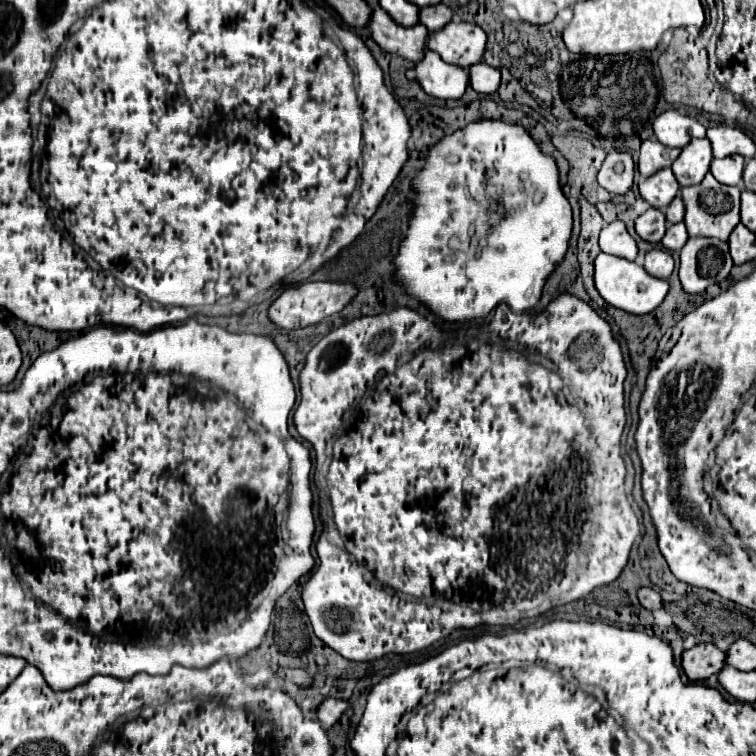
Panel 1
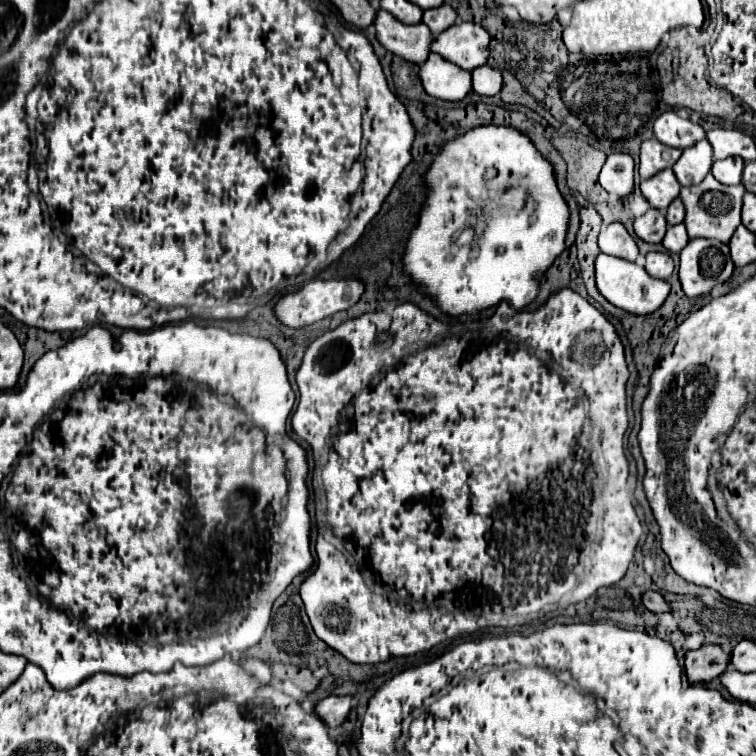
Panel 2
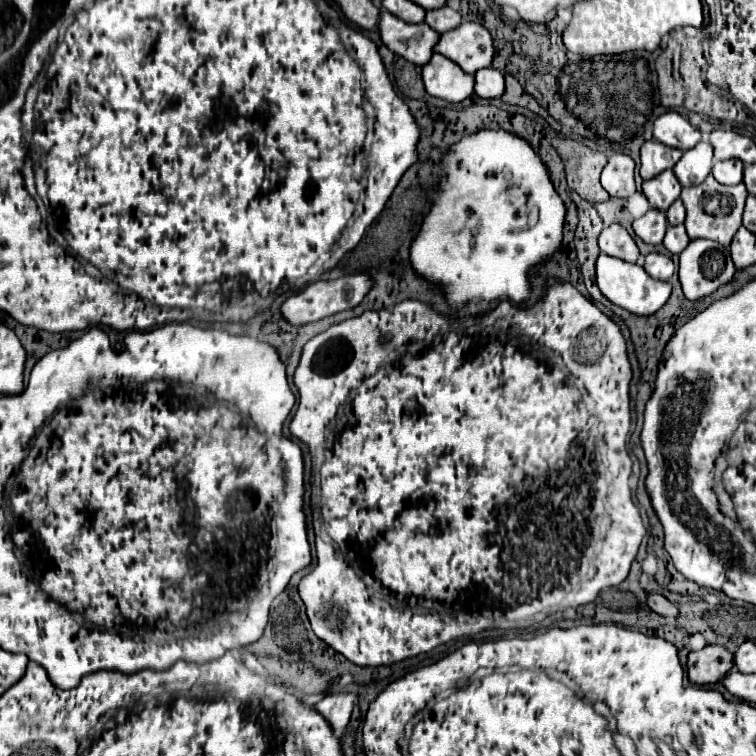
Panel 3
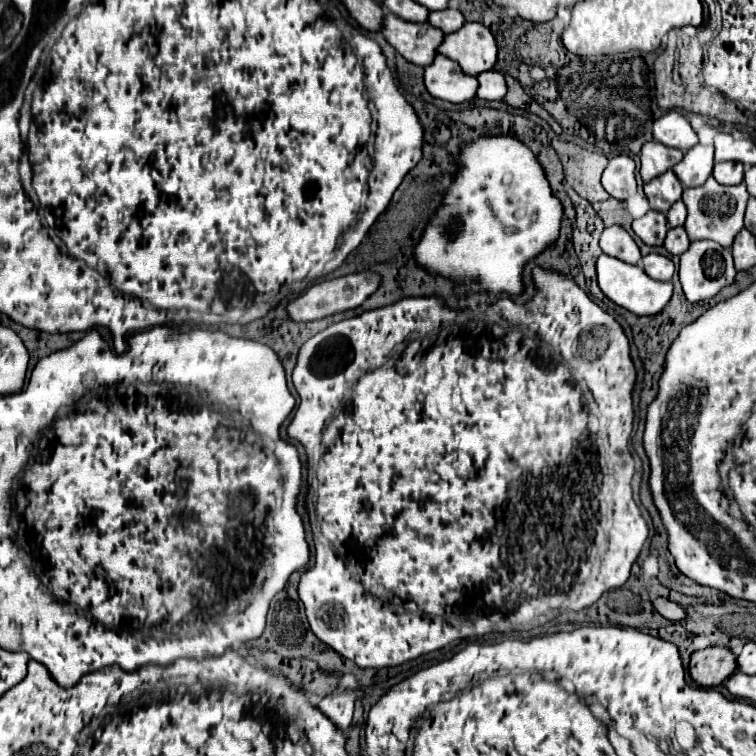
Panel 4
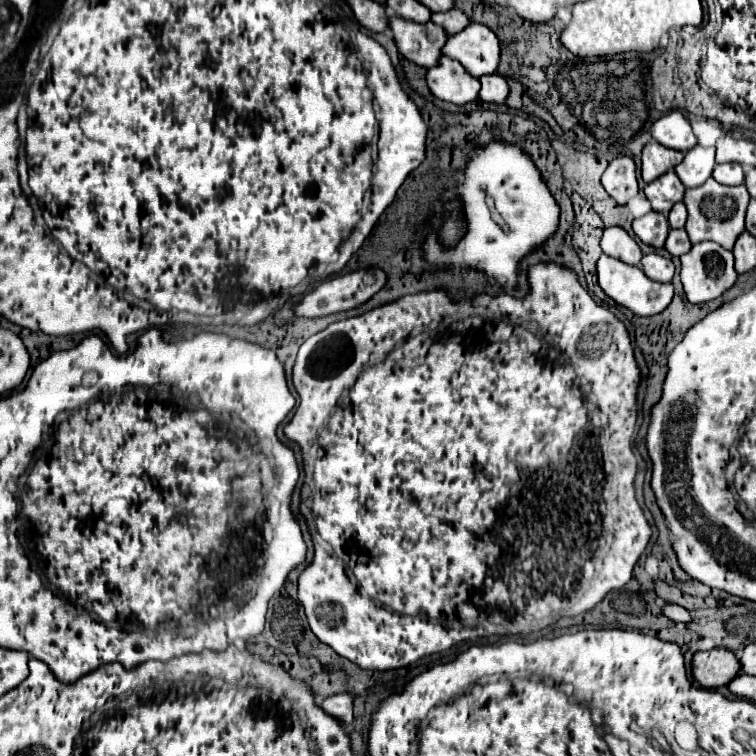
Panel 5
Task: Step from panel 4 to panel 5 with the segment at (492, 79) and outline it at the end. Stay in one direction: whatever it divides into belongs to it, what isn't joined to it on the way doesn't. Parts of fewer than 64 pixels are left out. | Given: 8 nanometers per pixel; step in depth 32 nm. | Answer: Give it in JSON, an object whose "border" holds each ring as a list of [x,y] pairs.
{"border":[[[500,74],[494,76],[480,76],[480,100],[484,102],[498,102],[502,104],[508,96],[508,84]]]}

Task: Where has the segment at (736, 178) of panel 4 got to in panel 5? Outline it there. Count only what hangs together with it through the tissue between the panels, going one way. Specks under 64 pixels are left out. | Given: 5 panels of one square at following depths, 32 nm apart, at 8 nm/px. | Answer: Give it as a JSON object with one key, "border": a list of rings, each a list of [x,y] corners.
{"border":[[[726,162],[726,164],[716,164],[714,174],[716,182],[726,184],[726,186],[738,186],[744,184],[744,174],[742,174],[742,166],[734,164],[734,162]]]}

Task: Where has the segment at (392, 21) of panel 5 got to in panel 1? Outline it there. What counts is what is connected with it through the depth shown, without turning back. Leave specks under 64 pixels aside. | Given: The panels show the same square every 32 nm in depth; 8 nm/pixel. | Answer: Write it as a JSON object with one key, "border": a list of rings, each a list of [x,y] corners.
{"border":[[[374,6],[368,28],[370,28],[372,40],[386,52],[400,54],[412,62],[424,56],[428,30],[422,24],[416,24],[410,28],[398,26],[380,6]]]}

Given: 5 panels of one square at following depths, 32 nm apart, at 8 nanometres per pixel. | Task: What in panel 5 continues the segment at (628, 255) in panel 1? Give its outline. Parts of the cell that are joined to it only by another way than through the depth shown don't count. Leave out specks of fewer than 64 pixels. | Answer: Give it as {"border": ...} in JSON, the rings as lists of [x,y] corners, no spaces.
{"border":[[[620,226],[606,228],[600,246],[602,246],[604,254],[608,254],[612,258],[618,258],[618,260],[622,260],[626,264],[636,266],[640,262],[640,258],[642,258],[642,252],[640,252],[636,240]]]}

